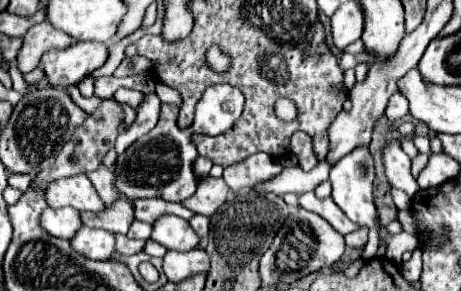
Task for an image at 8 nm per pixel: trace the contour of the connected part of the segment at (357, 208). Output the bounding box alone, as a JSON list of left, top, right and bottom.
[331,147,379,260]

